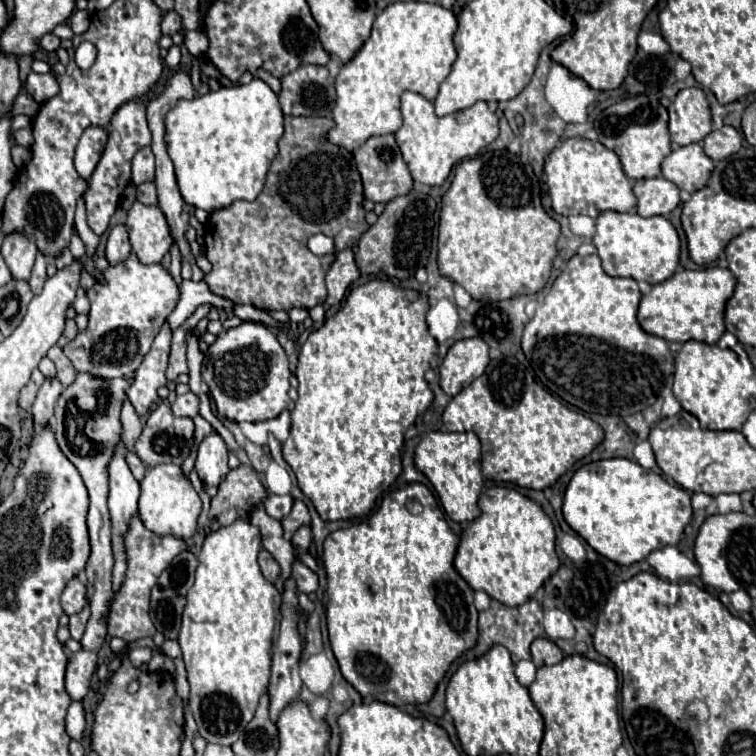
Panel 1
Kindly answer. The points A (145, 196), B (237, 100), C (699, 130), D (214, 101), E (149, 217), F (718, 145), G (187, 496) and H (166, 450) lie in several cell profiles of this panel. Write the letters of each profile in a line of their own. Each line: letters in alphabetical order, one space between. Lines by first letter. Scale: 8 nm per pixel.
A
B D
C
E
F
G
H

